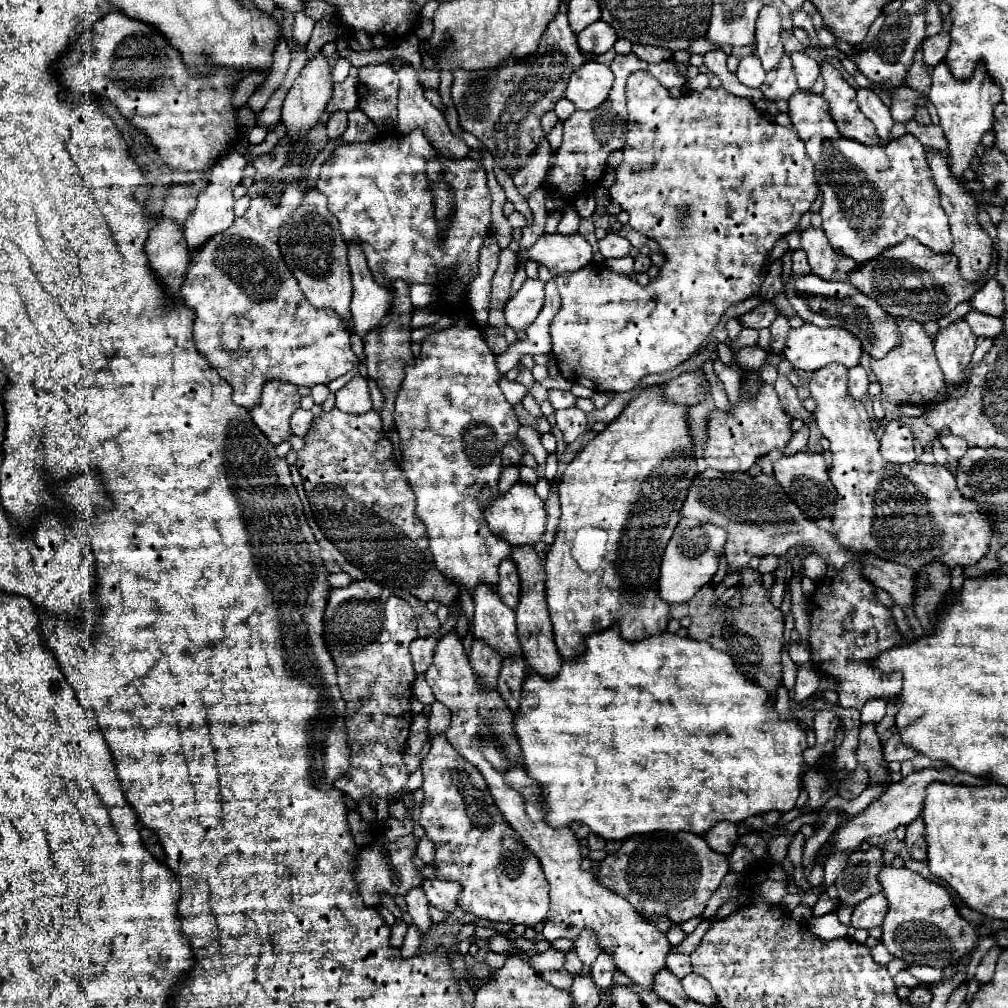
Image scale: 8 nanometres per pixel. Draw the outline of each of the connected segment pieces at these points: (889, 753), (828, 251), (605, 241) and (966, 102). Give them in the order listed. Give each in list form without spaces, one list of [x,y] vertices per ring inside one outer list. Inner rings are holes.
[[[895,735],[885,743],[885,747],[883,747],[883,757],[885,757],[885,761],[887,763],[891,763],[891,761],[899,761],[899,763],[903,763],[903,761],[907,761],[907,759],[913,759],[917,753],[915,751],[907,751],[907,747],[903,747],[901,743],[899,743],[899,739],[895,739]]]
[[[809,227],[799,233],[801,237],[801,249],[807,253],[811,271],[827,281],[845,281],[847,271],[855,267],[857,263],[851,257],[841,255],[827,243],[827,237],[821,229]]]
[[[607,233],[607,237],[603,237],[599,241],[599,251],[603,251],[603,257],[605,259],[627,257],[629,255],[629,249],[631,249],[629,239],[625,239],[625,237],[617,235],[617,233]]]
[[[941,61],[933,75],[933,85],[929,91],[929,101],[937,107],[939,119],[941,119],[941,129],[945,133],[947,145],[949,145],[949,155],[951,155],[951,173],[961,179],[963,173],[971,167],[971,161],[975,159],[977,145],[981,143],[983,135],[993,127],[993,109],[1001,101],[999,87],[991,83],[991,77],[983,67],[975,69],[975,75],[969,81],[957,81],[953,75],[949,75],[947,65]]]

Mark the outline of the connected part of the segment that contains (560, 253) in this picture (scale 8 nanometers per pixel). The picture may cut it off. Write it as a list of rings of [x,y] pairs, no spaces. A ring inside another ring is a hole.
[[[581,233],[573,235],[541,235],[527,251],[527,259],[541,261],[556,276],[563,271],[577,271],[591,263],[591,245]]]

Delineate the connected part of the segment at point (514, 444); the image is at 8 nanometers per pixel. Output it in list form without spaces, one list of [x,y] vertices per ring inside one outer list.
[[[517,439],[507,443],[507,447],[503,449],[503,467],[511,465],[511,463],[521,463],[521,455],[523,453],[525,453],[525,449],[519,445]]]

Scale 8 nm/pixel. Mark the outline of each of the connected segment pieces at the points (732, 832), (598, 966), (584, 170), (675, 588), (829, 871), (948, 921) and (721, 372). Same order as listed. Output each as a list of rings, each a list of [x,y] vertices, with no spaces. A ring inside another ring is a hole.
[[[719,821],[703,837],[707,839],[707,845],[713,851],[721,851],[723,855],[729,855],[735,849],[737,825],[735,823],[727,823],[727,821]]]
[[[601,951],[595,965],[591,967],[591,977],[593,977],[593,981],[597,983],[597,987],[601,991],[605,991],[613,983],[615,969],[617,969],[617,965],[615,965],[613,955],[609,951]]]
[[[627,53],[627,55],[617,55],[611,63],[611,71],[615,73],[615,83],[613,89],[607,97],[607,101],[597,107],[595,111],[575,111],[567,121],[565,121],[565,129],[563,129],[563,143],[561,147],[553,153],[553,165],[549,167],[541,187],[545,187],[549,193],[559,195],[565,201],[573,201],[575,197],[579,197],[581,193],[593,191],[605,169],[607,169],[607,157],[611,151],[621,149],[625,143],[625,133],[627,133],[627,107],[625,107],[625,83],[627,77],[635,71],[649,71],[665,89],[673,89],[673,87],[681,87],[685,83],[685,79],[677,73],[677,67],[673,61],[665,61],[665,63],[647,63],[643,59],[639,59],[635,53]]]
[[[681,519],[663,553],[657,597],[669,605],[689,601],[703,585],[707,585],[713,579],[719,565],[719,557],[723,555],[725,537],[727,531],[711,523],[699,523],[697,519]]]
[[[835,855],[835,859],[829,859],[825,863],[825,879],[823,879],[823,889],[833,885],[833,881],[837,879],[837,875],[843,871],[845,863],[847,863],[849,855]]]
[[[885,865],[879,871],[879,885],[889,901],[889,911],[883,919],[883,945],[891,955],[907,963],[947,967],[975,949],[975,929],[957,913],[949,891],[937,883],[921,877],[907,867]]]
[[[719,357],[713,363],[713,368],[718,371],[718,377],[721,379],[727,398],[730,403],[737,403],[739,399],[739,389],[741,384],[741,373],[737,367],[726,367],[721,363]]]

